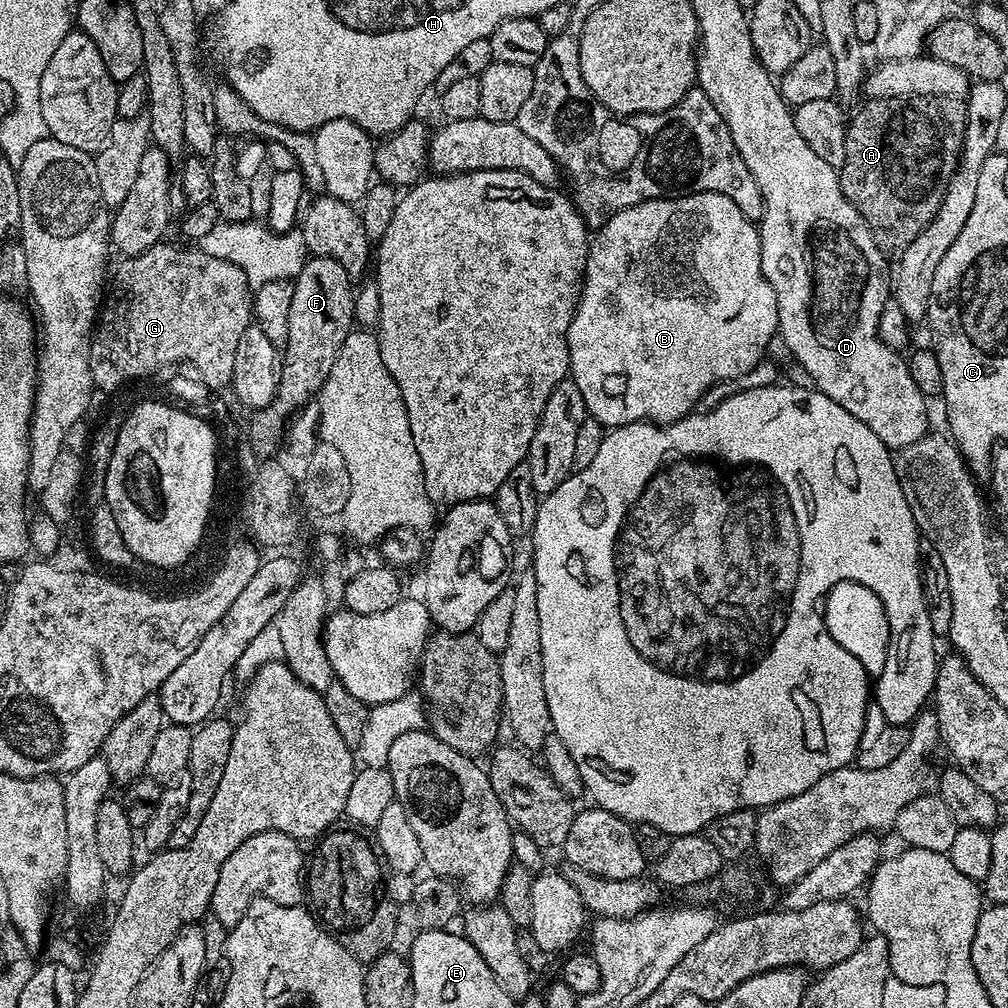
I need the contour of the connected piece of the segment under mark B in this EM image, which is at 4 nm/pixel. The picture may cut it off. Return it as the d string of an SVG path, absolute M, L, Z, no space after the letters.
M693 192L691 196L647 200L615 212L591 237L584 267L584 288L568 331L570 379L576 383L578 390L582 390L585 413L603 424L605 429L645 422L667 426L689 415L699 405L696 403L703 398L707 388L715 389L725 382L739 381L739 376L754 371L760 359L765 359L770 340L777 335L779 327L778 302L770 282L762 274L760 229L750 218L746 218L746 214L742 214L742 210L738 210L738 206L734 206L734 202L730 202L730 198L717 192Z

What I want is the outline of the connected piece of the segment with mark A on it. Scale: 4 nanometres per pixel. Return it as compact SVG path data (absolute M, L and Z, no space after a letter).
M903 96L865 99L851 113L846 130L846 162L838 169L842 194L862 214L874 242L885 254L898 254L938 214L944 187L960 163L960 147L966 130L967 103L949 96Z

